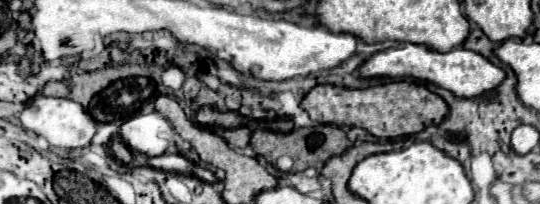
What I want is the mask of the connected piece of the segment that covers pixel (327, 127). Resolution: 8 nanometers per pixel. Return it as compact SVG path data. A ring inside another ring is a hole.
M316 124L312 128L298 128L298 130L292 130L288 134L282 134L282 132L270 132L270 130L256 130L252 134L252 140L250 140L252 148L262 154L268 162L276 162L280 156L290 156L294 160L294 166L292 166L292 172L302 172L310 166L314 166L316 170L320 170L324 166L324 162L336 154L342 154L344 150L348 150L354 142L346 136L346 132L334 124Z

